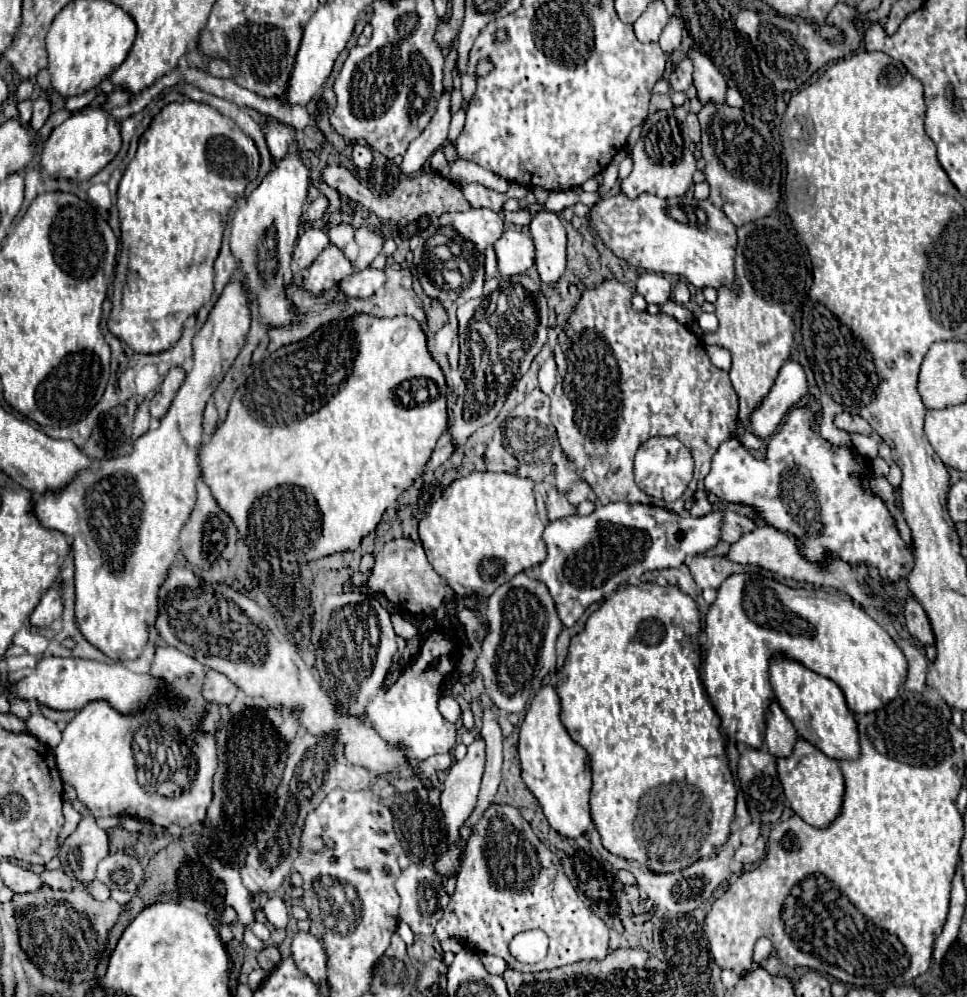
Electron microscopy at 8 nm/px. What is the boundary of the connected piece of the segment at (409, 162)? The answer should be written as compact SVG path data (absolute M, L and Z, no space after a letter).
M445 91L437 103L437 111L435 111L431 123L427 125L427 129L409 143L409 147L403 155L403 163L401 163L403 173L407 173L407 175L417 173L423 167L423 163L445 143L449 121L451 121L449 103L451 103L451 91Z

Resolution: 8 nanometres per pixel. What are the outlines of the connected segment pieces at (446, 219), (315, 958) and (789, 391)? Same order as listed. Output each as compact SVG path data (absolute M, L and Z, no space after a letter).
M471 209L465 213L441 215L439 227L445 227L445 225L451 225L463 239L473 243L477 277L473 279L467 291L461 291L461 297L467 297L467 299L477 297L481 293L481 281L483 281L483 251L503 235L503 219L491 209Z
M299 931L293 937L293 959L301 971L305 971L313 981L325 981L327 977L327 955L319 939L311 933Z
M787 361L781 367L771 393L751 415L753 433L761 439L773 435L779 429L783 417L805 395L807 395L807 377L803 367L797 361Z

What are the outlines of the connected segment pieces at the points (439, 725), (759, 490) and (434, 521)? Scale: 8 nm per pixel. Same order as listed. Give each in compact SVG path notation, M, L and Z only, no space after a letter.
M433 633L423 643L413 665L385 691L385 695L377 695L365 709L375 731L391 745L407 745L415 761L423 761L437 753L451 753L455 747L455 725L437 711L439 685L453 669L453 663L453 643L441 633Z
M793 409L787 415L781 431L775 433L769 441L767 457L763 461L755 459L737 439L721 443L713 457L711 471L705 477L705 489L725 501L751 505L769 525L793 533L809 561L825 561L827 553L833 553L851 565L869 563L877 567L885 581L907 577L913 567L913 555L899 537L893 517L883 501L861 489L861 473L865 471L863 461L855 459L851 451L843 447L835 449L829 441L825 441L819 433L811 429L811 421L813 413L809 409Z
M475 471L467 477L455 479L437 499L429 513L419 521L419 537L427 553L429 563L435 567L437 575L447 581L447 585L461 597L489 597L499 585L511 581L519 571L539 565L545 557L543 531L545 521L537 515L533 481L511 473L489 473Z

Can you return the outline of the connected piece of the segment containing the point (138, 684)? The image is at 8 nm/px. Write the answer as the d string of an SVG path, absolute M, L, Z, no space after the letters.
M43 657L35 671L23 679L13 681L13 687L9 689L21 699L35 699L41 705L47 705L51 709L81 709L89 701L105 699L109 701L119 713L131 713L145 705L153 691L161 683L149 675L137 675L131 673L123 663L99 663L89 659L59 659L59 657Z

